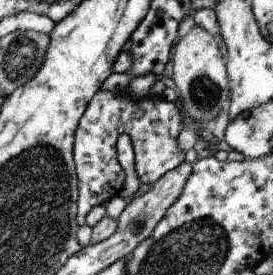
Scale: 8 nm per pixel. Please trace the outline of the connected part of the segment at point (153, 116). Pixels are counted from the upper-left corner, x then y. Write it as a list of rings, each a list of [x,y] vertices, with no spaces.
[[[98,90],[88,102],[73,135],[71,158],[77,177],[77,225],[85,224],[84,218],[94,206],[104,206],[121,192],[124,174],[118,165],[115,148],[119,135],[127,135],[131,141],[138,181],[151,186],[184,161],[185,154],[176,145],[176,138],[184,125],[178,105],[163,100],[160,94],[148,94],[132,101],[126,91],[112,94]]]

